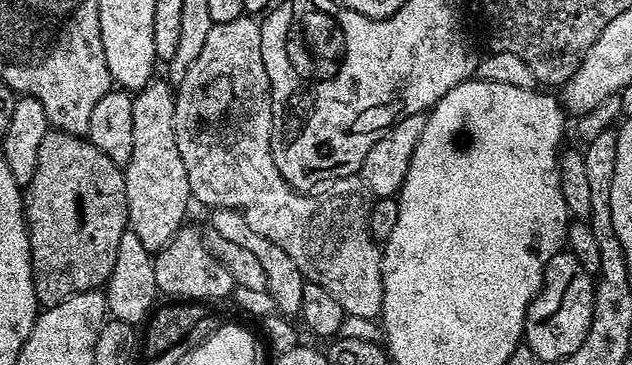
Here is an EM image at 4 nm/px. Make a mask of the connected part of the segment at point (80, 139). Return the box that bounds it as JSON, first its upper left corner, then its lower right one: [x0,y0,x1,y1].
[23,128,128,309]

